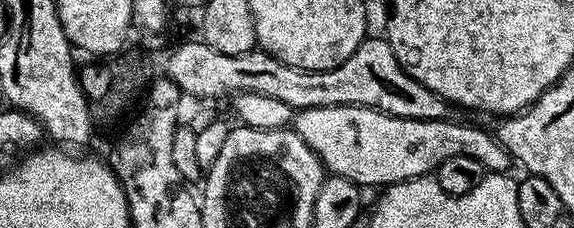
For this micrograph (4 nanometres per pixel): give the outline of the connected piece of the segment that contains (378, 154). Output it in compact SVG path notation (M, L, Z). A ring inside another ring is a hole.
M342 105L341 107L311 107L305 111L296 111L294 115L294 130L298 137L302 137L302 141L306 141L306 145L319 157L320 162L324 164L325 172L333 175L341 175L346 177L351 183L359 185L361 188L376 187L375 189L383 189L394 183L401 183L407 179L416 179L420 175L432 175L438 165L442 165L442 161L446 161L446 157L474 157L474 161L478 161L478 165L484 167L488 173L504 173L509 170L510 156L505 147L496 140L495 134L491 130L483 131L480 127L467 127L464 123L452 123L451 118L447 119L403 119L397 115L388 115L384 111L375 111L373 107L351 107L350 105Z

